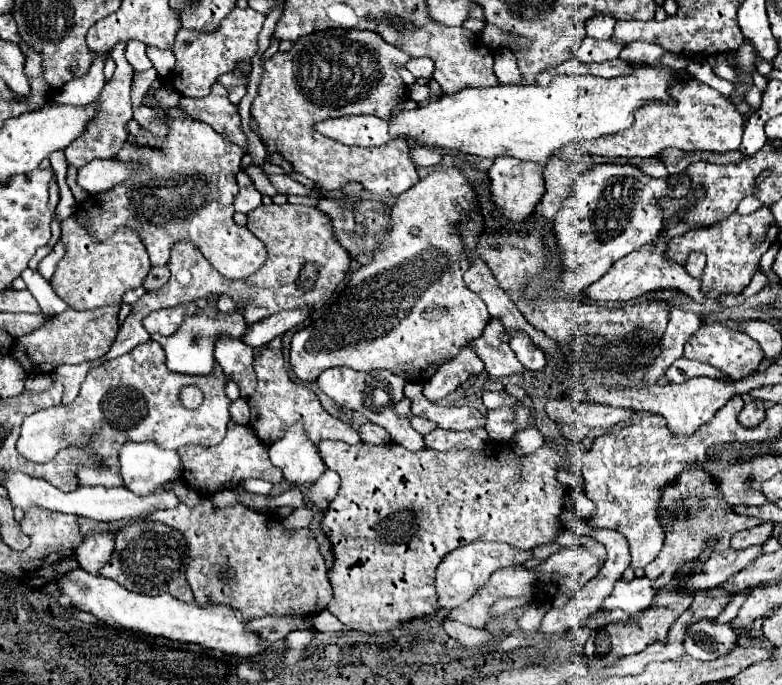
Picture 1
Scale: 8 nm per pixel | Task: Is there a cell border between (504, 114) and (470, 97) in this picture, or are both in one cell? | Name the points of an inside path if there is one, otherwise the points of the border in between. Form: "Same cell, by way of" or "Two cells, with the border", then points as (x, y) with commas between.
Same cell, by way of (487, 115)

